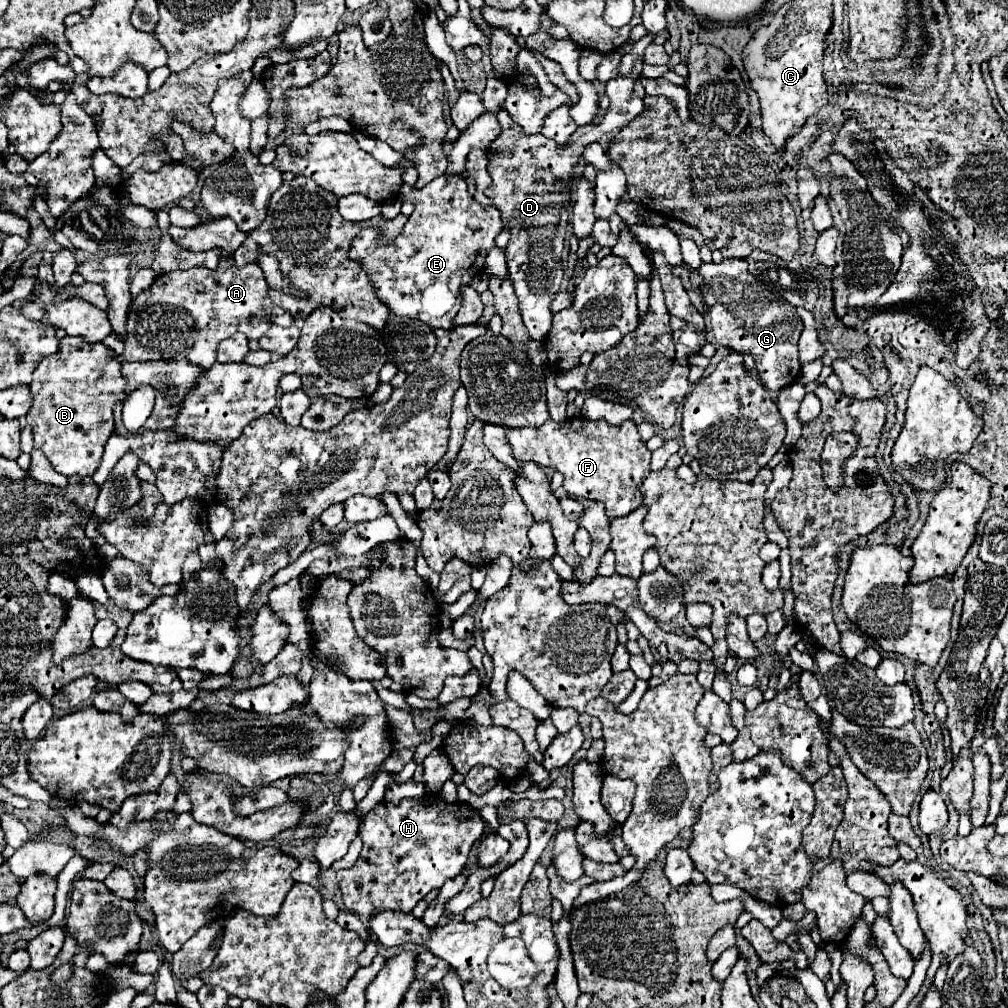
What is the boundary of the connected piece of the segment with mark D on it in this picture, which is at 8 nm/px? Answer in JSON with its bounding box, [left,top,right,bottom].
[486,74,644,340]

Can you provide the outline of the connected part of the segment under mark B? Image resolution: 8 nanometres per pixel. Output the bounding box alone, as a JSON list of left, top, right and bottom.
[26,336,126,476]

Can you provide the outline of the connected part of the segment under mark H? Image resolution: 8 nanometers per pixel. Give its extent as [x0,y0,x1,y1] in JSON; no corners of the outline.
[336,794,486,918]

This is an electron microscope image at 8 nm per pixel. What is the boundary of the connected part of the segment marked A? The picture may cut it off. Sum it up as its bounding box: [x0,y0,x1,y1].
[124,258,272,368]

